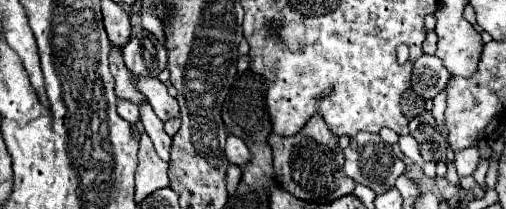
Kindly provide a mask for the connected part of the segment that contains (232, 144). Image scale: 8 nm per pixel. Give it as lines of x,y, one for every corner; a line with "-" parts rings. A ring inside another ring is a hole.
228,135
228,139
226,139
226,157
228,157
230,163
234,163
238,167
244,167
246,161
250,159
250,149
244,145
244,141
240,141
240,137

